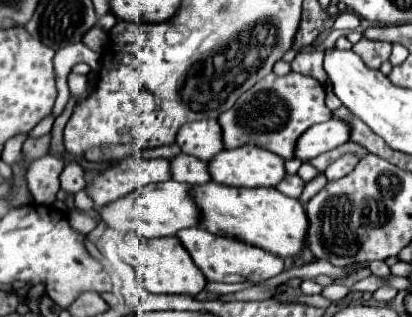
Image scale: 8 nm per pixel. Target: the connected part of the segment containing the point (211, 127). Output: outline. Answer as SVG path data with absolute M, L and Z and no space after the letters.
M200 120L184 124L176 136L176 144L182 148L184 154L196 156L206 162L224 150L218 120Z

